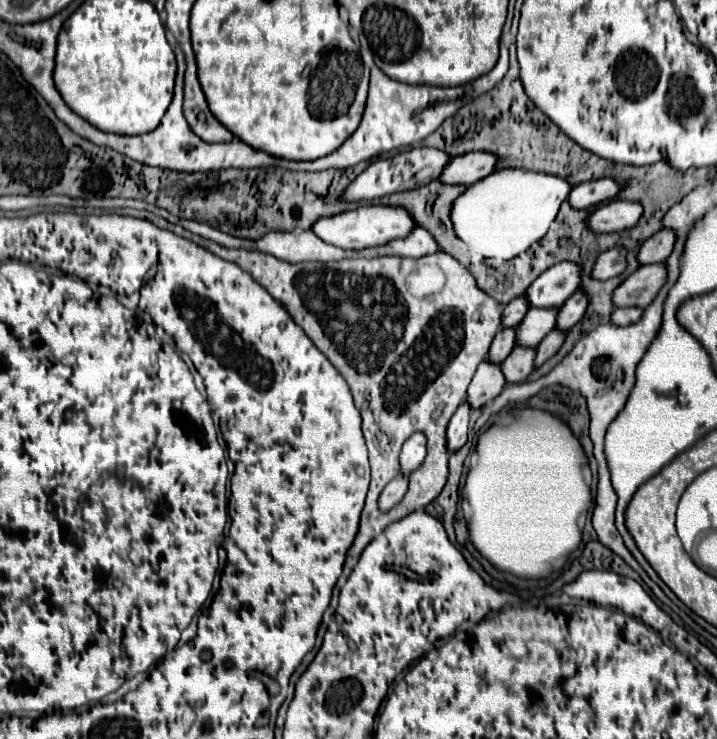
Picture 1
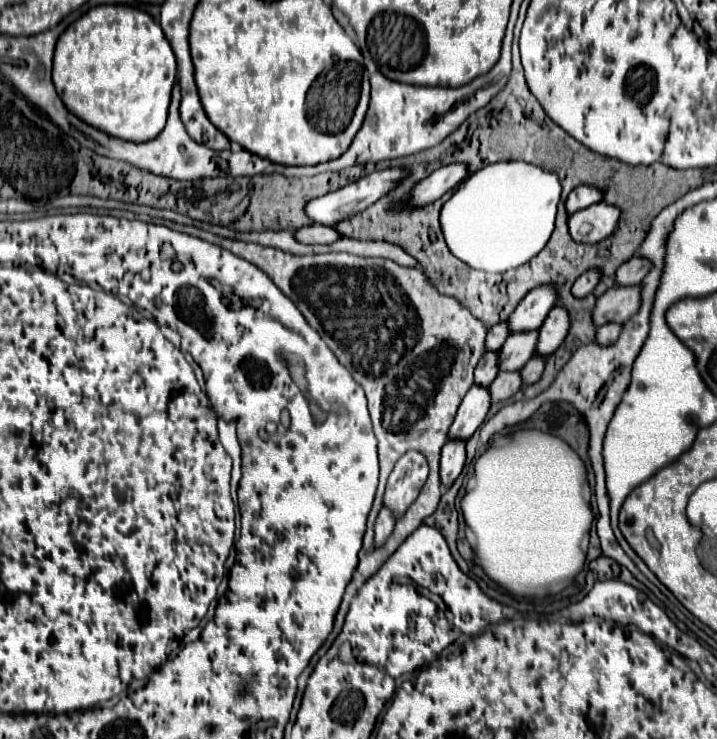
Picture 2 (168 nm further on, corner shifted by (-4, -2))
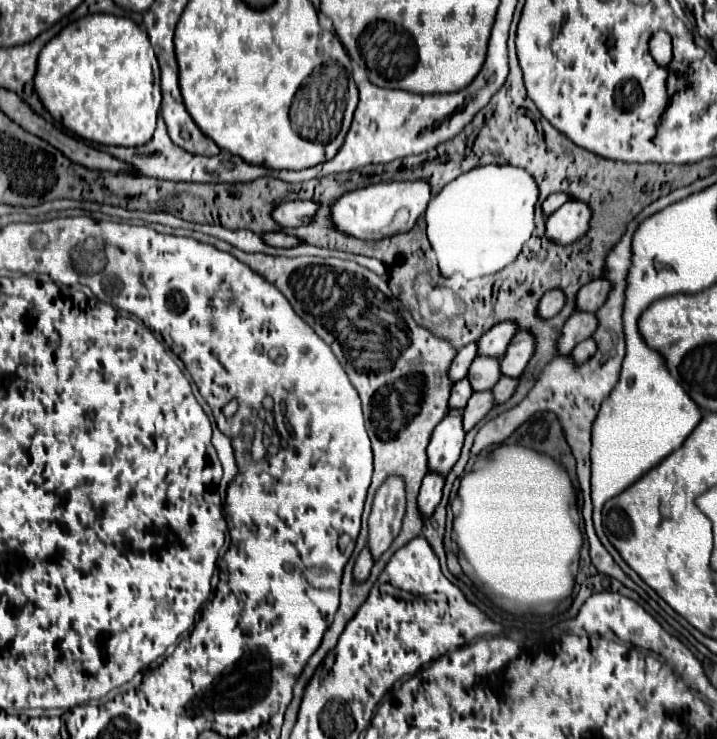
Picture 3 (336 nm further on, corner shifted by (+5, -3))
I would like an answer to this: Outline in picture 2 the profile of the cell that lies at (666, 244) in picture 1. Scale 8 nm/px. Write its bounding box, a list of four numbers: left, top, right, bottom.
[617,257,651,285]

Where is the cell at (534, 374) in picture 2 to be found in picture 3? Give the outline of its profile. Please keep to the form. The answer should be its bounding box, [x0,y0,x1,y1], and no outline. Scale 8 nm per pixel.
[492,376,518,406]

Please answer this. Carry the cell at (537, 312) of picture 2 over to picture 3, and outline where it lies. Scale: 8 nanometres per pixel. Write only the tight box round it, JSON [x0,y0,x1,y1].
[476,322,516,358]

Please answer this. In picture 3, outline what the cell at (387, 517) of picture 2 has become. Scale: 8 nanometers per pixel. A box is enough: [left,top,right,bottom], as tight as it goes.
[354,550,372,582]

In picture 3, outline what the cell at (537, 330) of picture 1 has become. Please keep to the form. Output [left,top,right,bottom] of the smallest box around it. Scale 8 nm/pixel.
[468,358,500,392]

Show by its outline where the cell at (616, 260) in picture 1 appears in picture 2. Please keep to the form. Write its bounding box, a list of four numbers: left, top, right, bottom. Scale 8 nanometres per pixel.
[573,269,601,297]

